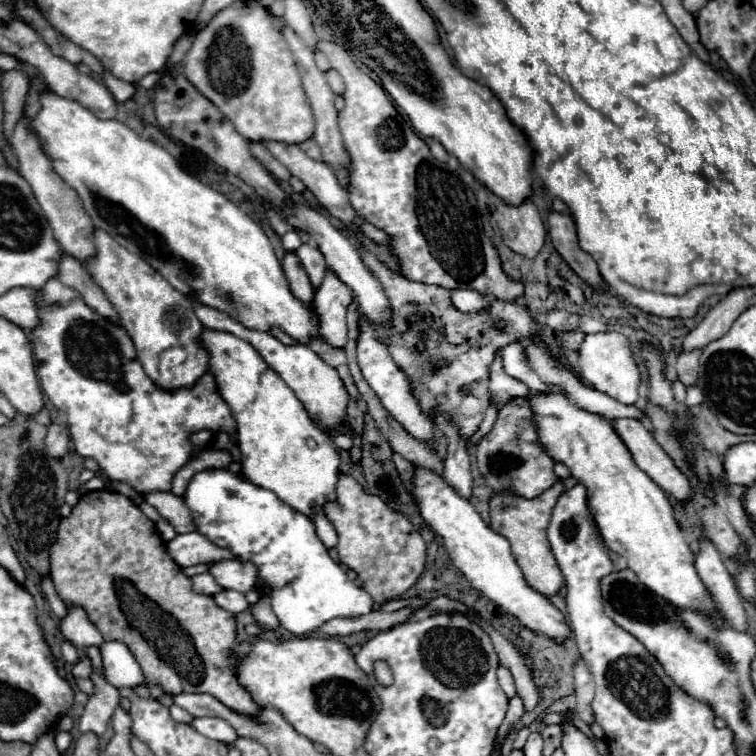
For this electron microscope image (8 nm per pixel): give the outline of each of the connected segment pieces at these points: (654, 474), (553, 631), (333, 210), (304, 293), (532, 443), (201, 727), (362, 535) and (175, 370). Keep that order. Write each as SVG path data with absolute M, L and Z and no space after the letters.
M615 419L615 421L613 421L613 427L615 427L617 435L623 439L623 443L629 447L635 463L637 463L665 493L673 495L673 497L679 499L679 501L691 501L691 497L693 497L693 487L691 487L689 477L675 467L673 459L663 451L663 447L653 439L653 435L641 425L641 421L637 421L637 419Z
M415 469L413 495L423 519L427 521L427 525L433 527L437 535L443 537L451 561L477 591L481 591L491 601L495 601L505 613L517 617L525 629L543 635L557 645L569 639L571 627L565 623L565 615L545 595L537 593L533 587L527 585L511 553L509 541L499 533L495 533L479 517L479 513L467 499L457 495L457 491L449 487L441 475L435 475L433 471L427 469Z
M261 141L265 147L267 147L267 151L279 161L279 163L283 163L289 171L291 171L291 175L295 175L295 177L299 177L305 185L307 185L307 189L315 195L315 199L333 215L333 217L337 217L337 219L341 219L345 225L349 225L351 229L357 229L357 225L353 223L353 219L355 219L355 209L349 205L349 193L337 183L337 177L333 175L333 171L331 171L331 167L327 165L327 163L321 163L321 161L313 161L313 159L309 159L301 149L299 149L299 145L291 145L291 143L279 143L279 141Z
M285 251L285 257L283 257L283 271L291 283L291 289L293 289L293 295L299 297L303 303L311 303L313 301L313 285L305 273L305 269L301 267L299 263L299 257L295 255L295 251Z
M517 397L499 409L493 429L477 445L477 465L485 477L485 483L493 491L511 489L527 499L541 495L557 481L557 475L553 473L555 463L539 445L537 431L531 421L531 407L525 397Z
M201 717L201 719L195 719L191 725L201 735L205 735L209 739L215 739L215 741L225 741L227 745L231 745L239 737L235 733L235 729L225 719L219 719L219 717Z
M339 473L335 501L327 501L323 505L323 511L339 535L339 561L359 575L363 589L373 597L377 605L403 595L423 573L423 537L415 531L407 517L393 511L377 495L365 493L351 475Z
M95 229L93 243L95 255L83 265L89 269L93 281L103 289L105 297L117 311L121 325L131 335L145 373L163 389L193 385L207 371L209 355L199 341L203 325L193 313L191 301L177 293L177 289L173 289L147 261L141 261L135 253L117 245L109 233Z

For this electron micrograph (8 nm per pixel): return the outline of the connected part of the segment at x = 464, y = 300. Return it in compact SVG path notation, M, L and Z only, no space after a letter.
M451 289L451 301L453 307L461 313L483 313L489 309L489 305L485 303L483 295L471 289Z

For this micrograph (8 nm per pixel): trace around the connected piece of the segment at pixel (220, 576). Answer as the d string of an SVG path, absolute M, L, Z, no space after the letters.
M219 561L209 571L225 589L247 593L257 583L257 565L241 565L241 561Z

